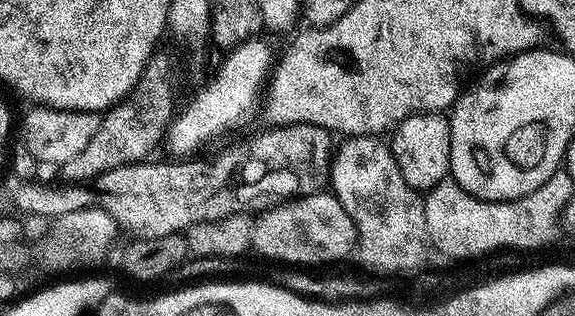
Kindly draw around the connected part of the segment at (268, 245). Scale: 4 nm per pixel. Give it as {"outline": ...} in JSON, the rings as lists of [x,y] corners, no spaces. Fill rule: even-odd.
{"outline":[[[334,193],[303,194],[273,205],[277,206],[256,215],[253,223],[252,249],[258,250],[263,257],[274,258],[281,262],[277,264],[288,264],[293,268],[317,268],[313,266],[349,258],[357,249],[356,225]]]}

